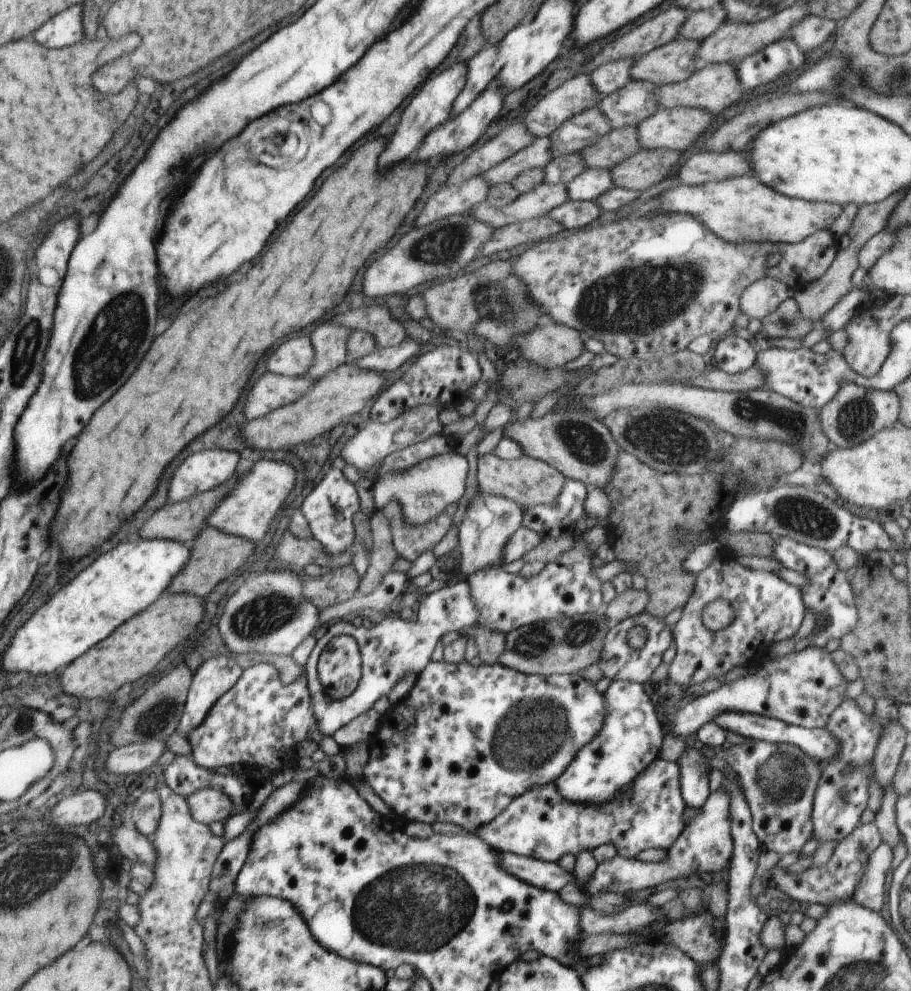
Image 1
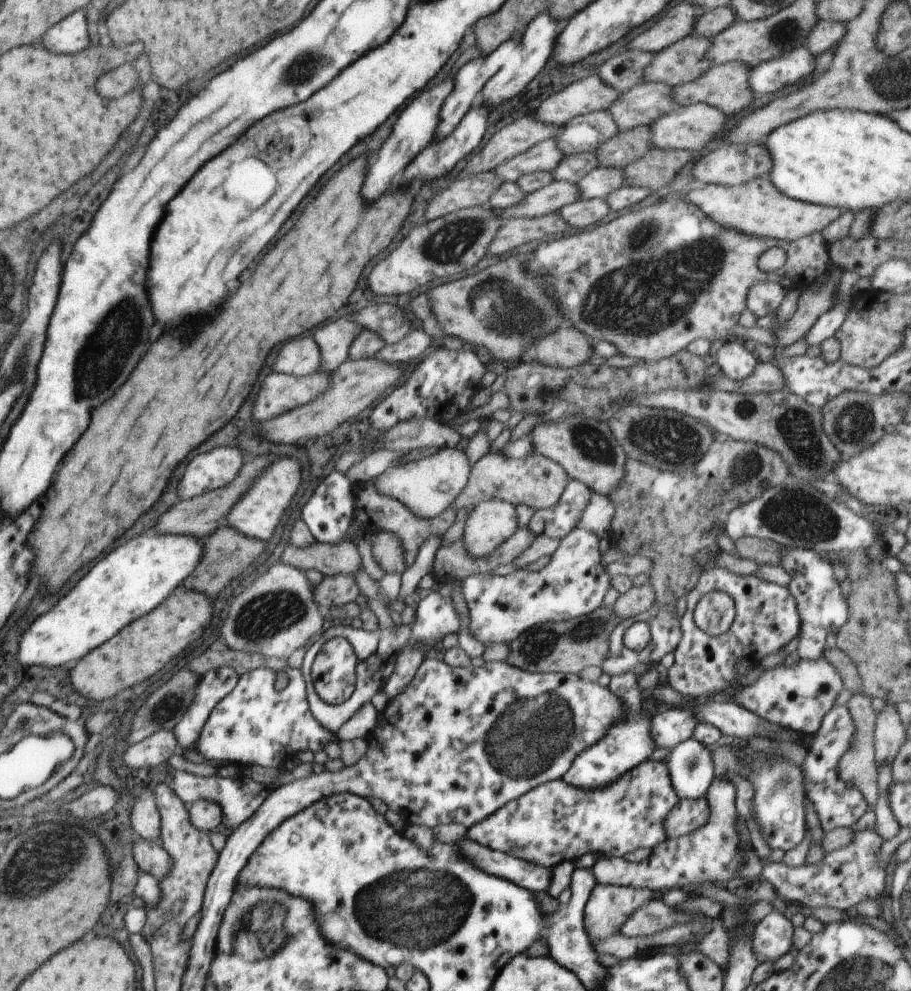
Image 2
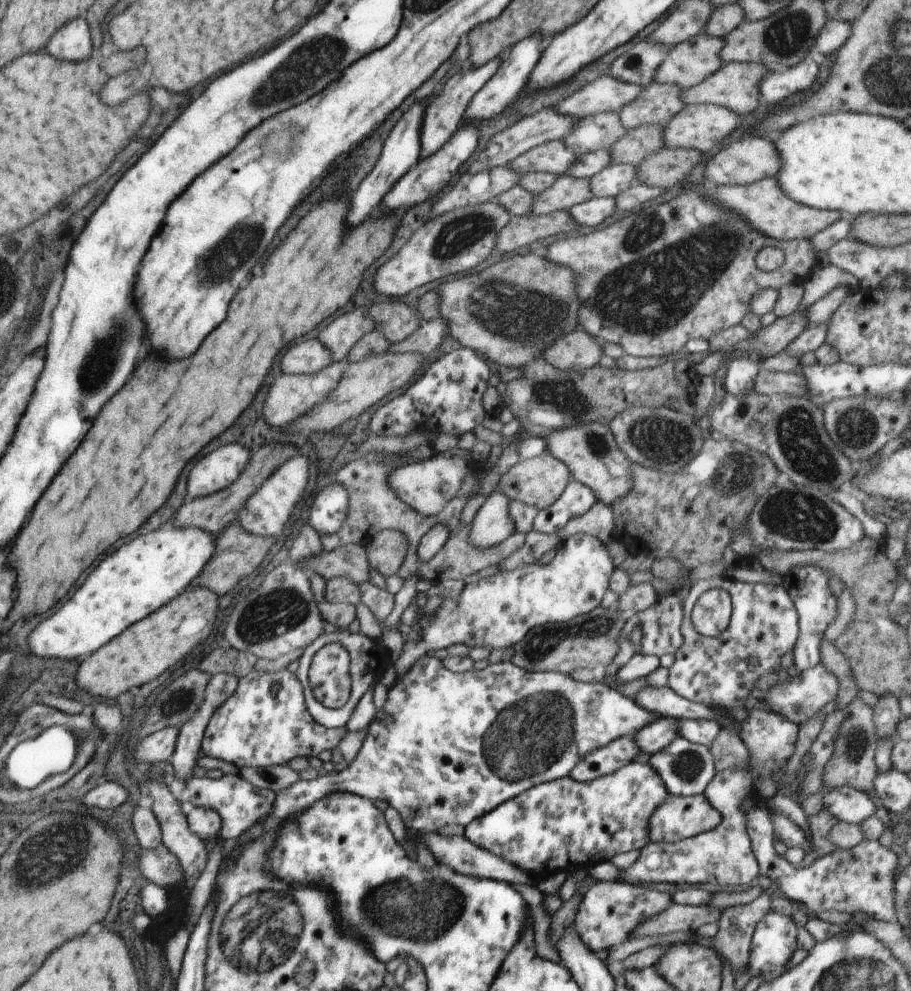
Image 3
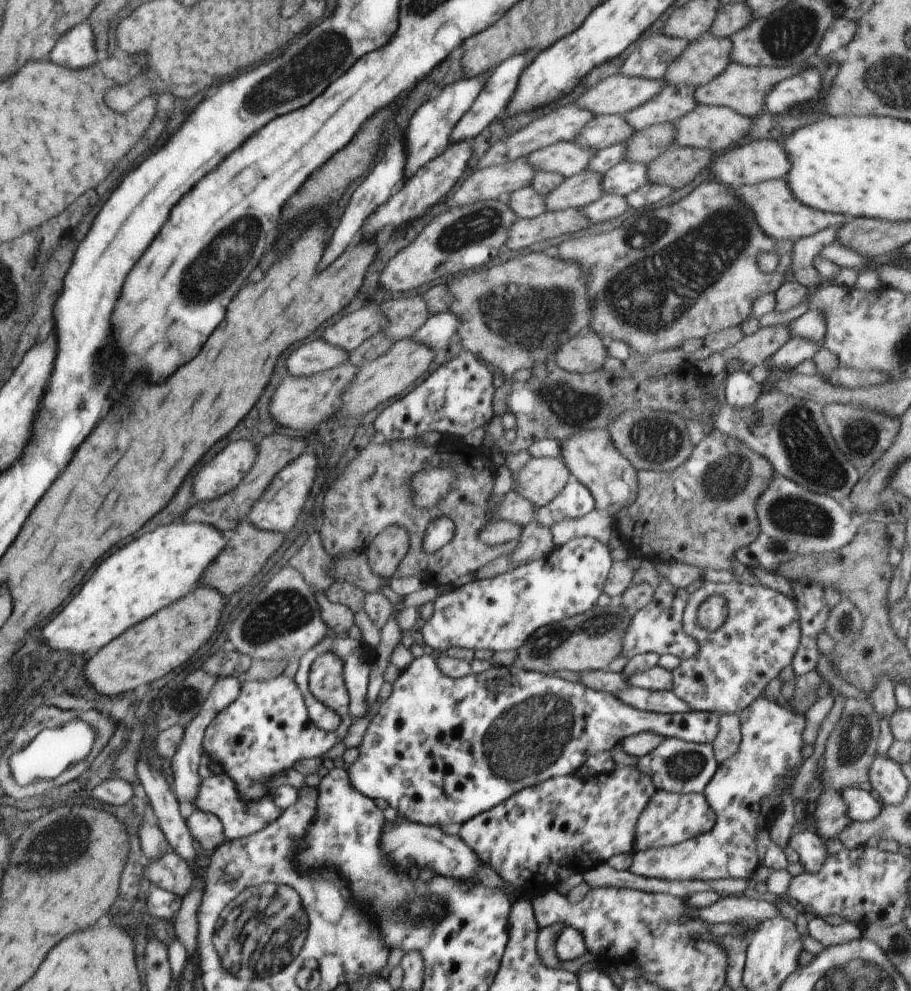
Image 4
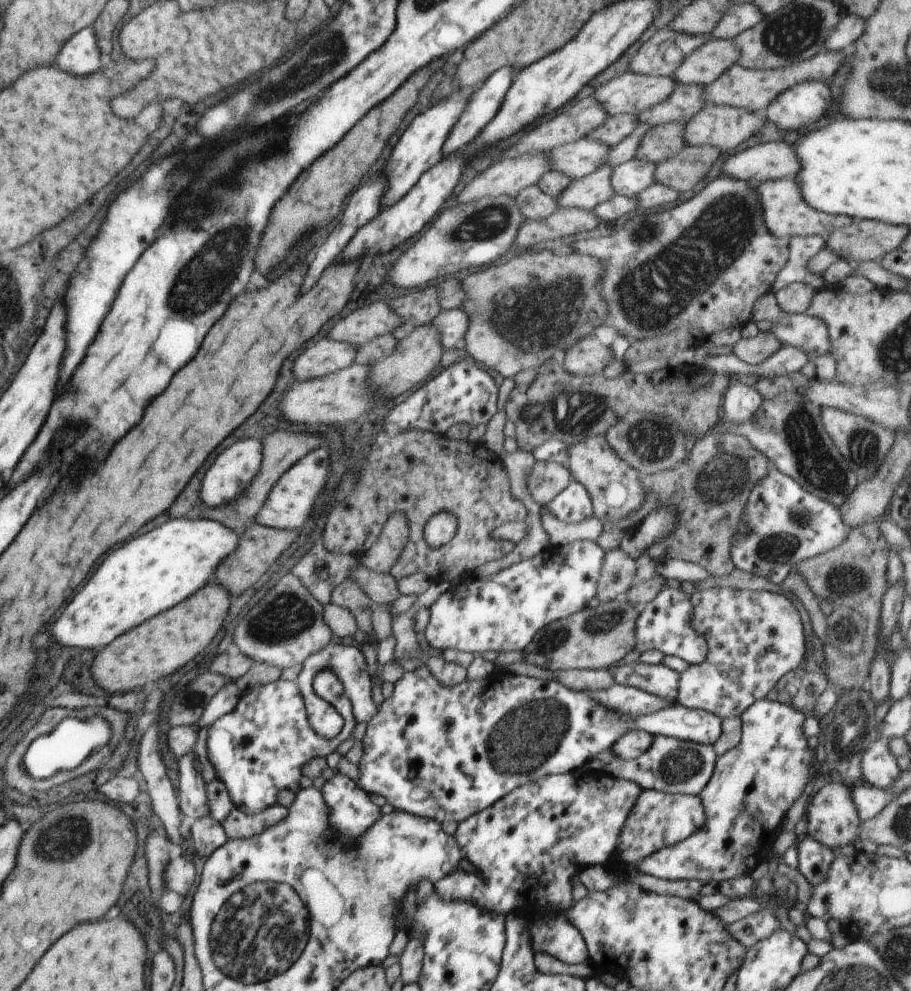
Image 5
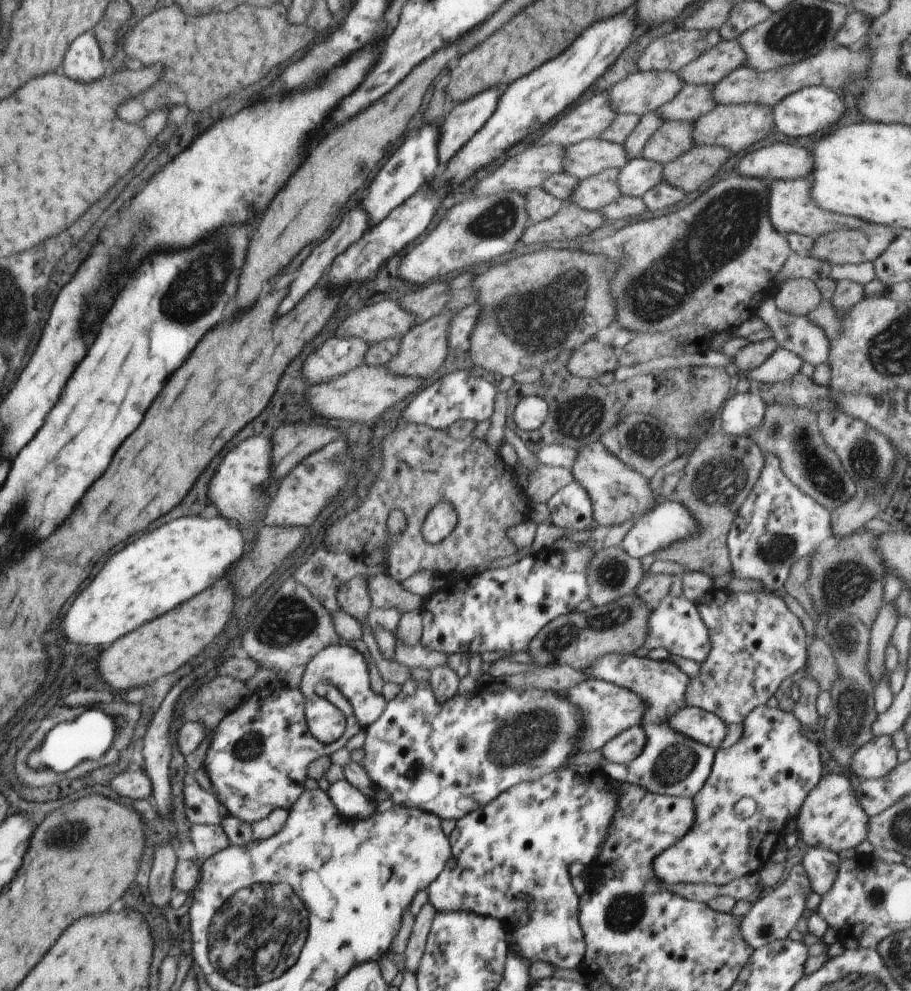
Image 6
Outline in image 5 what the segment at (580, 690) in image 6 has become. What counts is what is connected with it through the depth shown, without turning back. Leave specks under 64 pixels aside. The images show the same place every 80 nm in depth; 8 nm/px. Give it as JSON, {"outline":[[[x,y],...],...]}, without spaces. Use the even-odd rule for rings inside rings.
{"outline":[[[612,684],[606,690],[590,692],[588,694],[598,700],[604,708],[618,712],[620,716],[642,716],[642,714],[653,714],[654,712],[676,706],[677,701],[664,700],[656,694],[648,694],[644,690],[631,688],[620,684]]]}

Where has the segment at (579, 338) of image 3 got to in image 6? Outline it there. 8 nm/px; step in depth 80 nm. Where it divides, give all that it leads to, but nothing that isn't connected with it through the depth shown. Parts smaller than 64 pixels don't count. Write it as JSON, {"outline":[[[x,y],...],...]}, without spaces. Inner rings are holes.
{"outline":[[[593,338],[572,351],[567,371],[574,377],[598,379],[606,372],[616,371],[618,366],[616,348]]]}

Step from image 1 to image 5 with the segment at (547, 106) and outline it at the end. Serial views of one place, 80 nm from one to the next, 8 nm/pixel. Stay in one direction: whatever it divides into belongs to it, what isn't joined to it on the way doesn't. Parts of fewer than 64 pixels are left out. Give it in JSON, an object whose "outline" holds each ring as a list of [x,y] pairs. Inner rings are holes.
{"outline":[[[629,71],[596,88],[592,100],[598,100],[608,115],[636,115],[664,102],[677,86],[670,76],[656,77]]]}

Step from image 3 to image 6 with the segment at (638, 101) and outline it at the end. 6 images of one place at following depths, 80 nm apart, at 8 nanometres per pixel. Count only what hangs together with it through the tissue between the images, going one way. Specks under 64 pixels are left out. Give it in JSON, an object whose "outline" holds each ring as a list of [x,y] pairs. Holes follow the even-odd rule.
{"outline":[[[685,84],[670,102],[656,110],[656,114],[663,121],[687,121],[693,124],[717,106],[712,90],[714,85]]]}

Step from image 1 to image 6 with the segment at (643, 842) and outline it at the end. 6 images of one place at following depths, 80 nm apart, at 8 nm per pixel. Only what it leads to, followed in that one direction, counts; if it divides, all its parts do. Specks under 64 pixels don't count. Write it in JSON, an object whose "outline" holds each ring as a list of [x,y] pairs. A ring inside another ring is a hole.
{"outline":[[[568,768],[562,772],[552,772],[538,778],[535,781],[522,782],[519,785],[512,786],[511,789],[500,794],[498,798],[494,798],[487,806],[474,810],[472,813],[460,818],[456,828],[449,837],[450,846],[452,846],[452,857],[456,858],[456,866],[452,866],[452,870],[445,869],[435,882],[432,882],[427,889],[428,900],[433,908],[440,910],[458,910],[471,911],[476,915],[488,916],[496,918],[503,923],[507,934],[510,934],[510,940],[514,944],[514,952],[520,954],[524,960],[528,960],[530,965],[534,962],[548,962],[556,968],[579,968],[585,958],[585,941],[582,928],[578,922],[579,897],[576,895],[572,885],[572,878],[569,874],[569,868],[576,862],[583,863],[586,866],[594,863],[599,857],[600,848],[604,844],[604,840],[608,838],[608,828],[614,822],[614,814],[618,810],[618,792],[616,792],[616,784],[602,770],[598,770],[594,775],[591,775],[584,769]]]}

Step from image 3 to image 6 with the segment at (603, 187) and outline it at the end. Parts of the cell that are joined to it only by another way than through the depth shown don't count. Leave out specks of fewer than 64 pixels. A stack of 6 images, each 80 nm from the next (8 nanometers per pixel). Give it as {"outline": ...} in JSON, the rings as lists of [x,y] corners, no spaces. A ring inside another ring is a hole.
{"outline":[[[642,156],[631,159],[619,169],[618,188],[621,195],[644,197],[644,194],[663,181],[663,165]]]}

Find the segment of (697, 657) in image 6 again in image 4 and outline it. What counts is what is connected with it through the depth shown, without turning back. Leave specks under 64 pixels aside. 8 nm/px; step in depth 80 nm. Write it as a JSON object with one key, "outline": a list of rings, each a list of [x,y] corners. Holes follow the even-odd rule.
{"outline":[[[669,581],[660,583],[655,588],[653,599],[643,606],[631,618],[624,640],[621,655],[632,658],[644,653],[658,653],[674,655],[684,659],[691,659],[699,653],[700,645],[694,637],[689,637],[683,629],[683,612],[685,611],[689,594],[685,588],[679,588]]]}

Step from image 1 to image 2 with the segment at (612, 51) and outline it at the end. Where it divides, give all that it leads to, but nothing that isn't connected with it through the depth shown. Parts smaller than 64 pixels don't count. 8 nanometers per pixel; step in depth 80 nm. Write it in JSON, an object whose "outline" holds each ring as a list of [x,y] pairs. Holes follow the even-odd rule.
{"outline":[[[694,2],[678,4],[643,34],[636,36],[629,43],[628,49],[657,53],[697,31],[698,18],[702,12],[702,8]]]}

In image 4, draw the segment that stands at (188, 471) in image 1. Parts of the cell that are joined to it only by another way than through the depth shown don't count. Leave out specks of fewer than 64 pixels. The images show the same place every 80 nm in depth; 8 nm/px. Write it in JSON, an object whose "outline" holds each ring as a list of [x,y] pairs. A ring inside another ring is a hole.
{"outline":[[[238,440],[228,444],[224,450],[220,450],[194,478],[194,496],[201,502],[214,501],[234,490],[250,472],[255,463],[258,452],[251,440]]]}

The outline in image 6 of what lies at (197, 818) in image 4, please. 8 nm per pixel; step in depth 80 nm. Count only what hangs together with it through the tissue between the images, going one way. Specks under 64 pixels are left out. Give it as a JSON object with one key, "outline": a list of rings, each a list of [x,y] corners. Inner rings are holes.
{"outline":[[[194,824],[191,829],[190,838],[194,844],[195,860],[203,861],[210,856],[224,850],[229,846],[229,839],[226,837],[221,825]]]}

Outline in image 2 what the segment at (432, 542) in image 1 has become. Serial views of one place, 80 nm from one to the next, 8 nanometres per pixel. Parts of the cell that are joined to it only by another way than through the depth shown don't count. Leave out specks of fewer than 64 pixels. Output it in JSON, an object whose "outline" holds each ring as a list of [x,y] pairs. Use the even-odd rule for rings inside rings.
{"outline":[[[370,479],[366,482],[359,482],[355,486],[355,513],[353,514],[352,522],[345,534],[344,543],[349,544],[356,534],[366,531],[390,531],[399,536],[403,549],[405,550],[405,568],[410,568],[414,564],[417,552],[420,545],[427,540],[429,536],[443,534],[452,526],[456,518],[457,510],[449,505],[442,514],[436,515],[434,518],[420,518],[408,511],[407,506],[404,506],[399,500],[392,497],[385,497],[378,492],[375,485],[375,480]]]}

